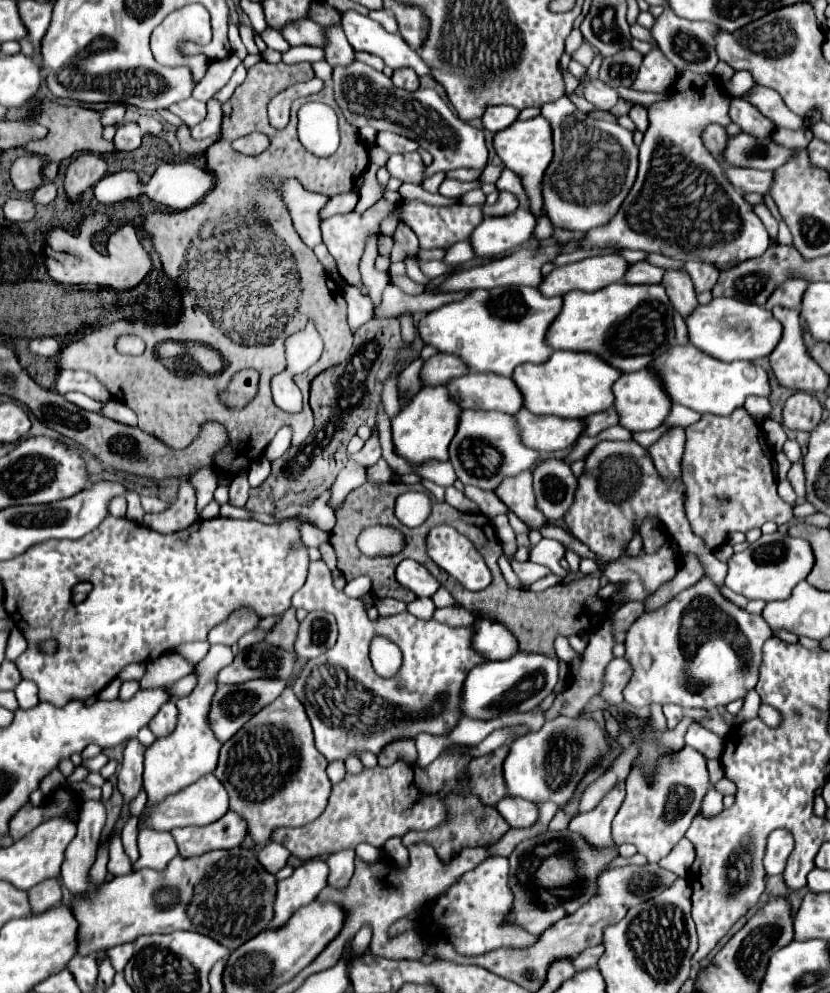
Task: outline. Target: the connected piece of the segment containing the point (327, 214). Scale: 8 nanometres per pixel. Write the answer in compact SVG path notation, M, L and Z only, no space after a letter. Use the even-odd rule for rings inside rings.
M351 190L351 192L347 192L347 194L339 194L339 196L329 198L329 202L327 202L327 204L321 208L321 212L319 212L321 222L327 220L327 218L331 218L331 216L335 216L335 214L353 212L355 206L357 206L357 200L359 200L359 198L357 198L355 190Z

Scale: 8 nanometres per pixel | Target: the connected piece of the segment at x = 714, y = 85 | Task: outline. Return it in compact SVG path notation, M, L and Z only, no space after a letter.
M681 72L673 94L669 100L657 102L649 106L649 128L643 136L643 144L639 146L639 174L637 180L627 194L625 202L621 204L619 212L601 228L589 230L581 240L571 240L567 244L551 244L541 246L537 250L519 248L509 256L489 260L485 264L473 266L469 270L455 272L443 280L441 286L433 288L433 294L439 292L467 292L473 288L495 288L503 284L517 284L517 286L537 286L541 282L541 266L563 252L573 252L577 248L629 248L629 250L645 250L645 252L659 252L663 256L675 260L705 260L715 264L717 268L725 268L729 264L739 264L741 260L749 260L761 256L769 248L769 234L763 228L759 216L753 212L751 204L745 202L743 194L737 192L723 174L721 164L709 154L709 150L701 142L701 132L707 124L729 124L729 96L723 94L723 88L713 76L699 76L691 72Z

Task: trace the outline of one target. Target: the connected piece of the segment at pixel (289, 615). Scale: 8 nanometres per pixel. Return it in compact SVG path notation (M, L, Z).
M289 608L289 610L283 614L281 622L273 628L273 632L267 634L265 640L267 640L269 644L273 644L273 646L279 646L279 648L295 654L295 646L293 646L293 644L295 644L295 638L297 638L297 630L299 630L299 622L297 622L297 618L295 618L295 610Z

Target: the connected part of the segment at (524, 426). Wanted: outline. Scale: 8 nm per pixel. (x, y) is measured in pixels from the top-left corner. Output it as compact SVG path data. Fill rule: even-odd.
M521 408L513 414L521 442L541 454L551 454L573 446L581 434L581 420L557 420L555 416L533 416Z

